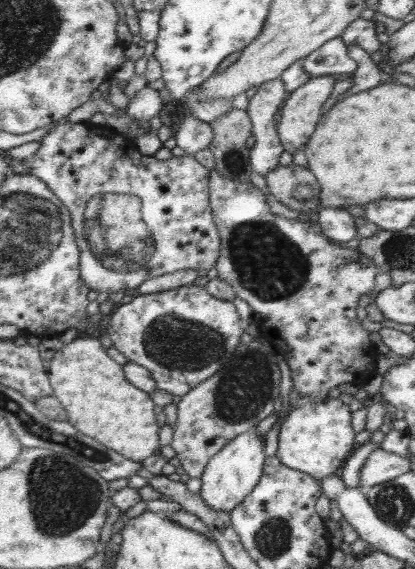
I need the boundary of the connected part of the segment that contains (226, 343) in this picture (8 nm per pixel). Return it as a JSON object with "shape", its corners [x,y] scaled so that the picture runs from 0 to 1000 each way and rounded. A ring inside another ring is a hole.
{"shape":[[[470,499],[340,517],[306,534],[287,534],[263,555],[258,587],[272,601],[270,608],[311,636],[357,649],[378,684],[431,698],[523,656],[561,627],[588,575],[559,529],[523,525],[504,518],[489,503]]]}

